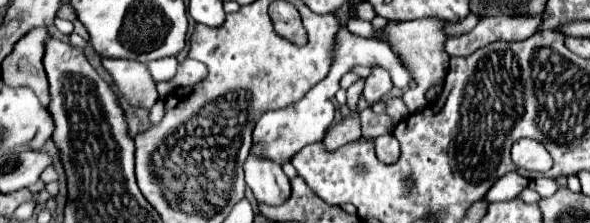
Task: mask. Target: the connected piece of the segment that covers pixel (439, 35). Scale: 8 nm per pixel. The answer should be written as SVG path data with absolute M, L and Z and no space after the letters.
M435 17L403 21L399 25L385 27L385 37L383 39L389 41L393 45L393 50L401 55L405 67L409 67L411 72L415 72L415 74L412 74L415 85L411 85L411 89L407 89L407 92L403 94L403 101L407 103L407 109L411 113L417 113L427 105L425 95L427 95L429 89L443 85L447 63L449 63L449 55L443 51L443 43L447 39L443 27L445 27L445 21L435 19Z

